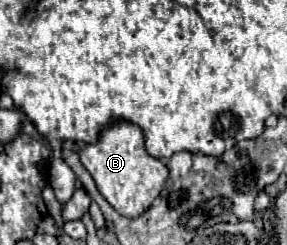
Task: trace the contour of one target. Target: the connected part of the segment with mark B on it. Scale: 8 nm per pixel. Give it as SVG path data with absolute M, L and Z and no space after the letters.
M120 122L106 128L96 144L88 144L80 150L80 162L94 178L100 194L118 214L126 218L138 218L144 210L148 210L168 178L168 168L164 162L146 152L142 128L130 122Z

